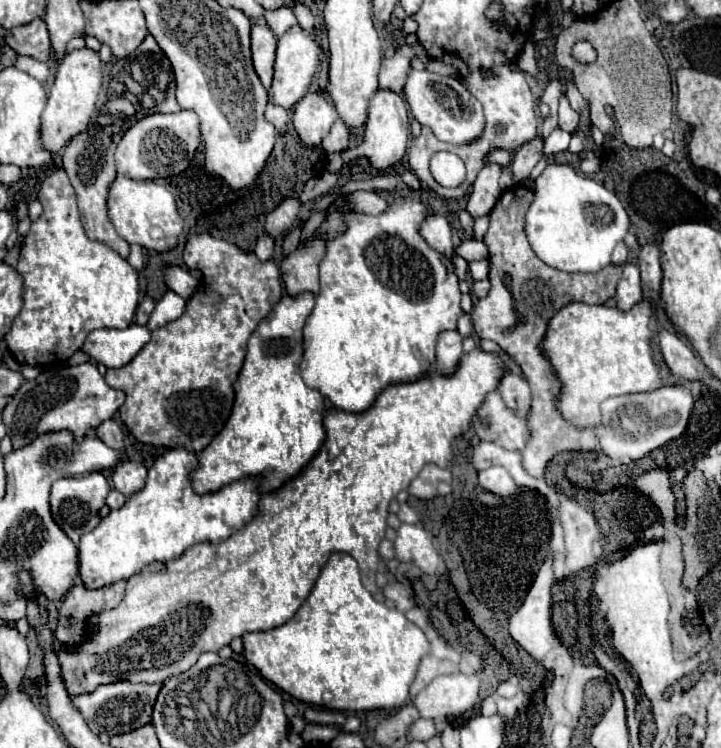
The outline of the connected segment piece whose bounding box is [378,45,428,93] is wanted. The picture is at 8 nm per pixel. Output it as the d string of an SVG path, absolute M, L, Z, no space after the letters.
M402 45L400 49L396 49L396 55L390 59L382 61L380 67L380 75L378 75L378 83L380 89L394 89L394 93L400 93L404 89L406 83L406 73L410 69L410 59L418 57L420 61L426 61L426 51L418 45L418 47L408 47Z

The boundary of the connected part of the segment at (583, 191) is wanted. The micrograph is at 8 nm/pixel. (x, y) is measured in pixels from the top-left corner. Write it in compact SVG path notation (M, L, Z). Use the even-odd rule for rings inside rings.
M548 163L534 181L534 201L524 217L524 229L536 257L560 271L596 273L610 263L618 241L628 233L628 215L614 193L594 179L578 175L570 165Z

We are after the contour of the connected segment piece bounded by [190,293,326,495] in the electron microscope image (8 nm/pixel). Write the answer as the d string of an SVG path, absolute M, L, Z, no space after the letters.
M312 293L296 299L284 295L252 333L242 371L234 383L236 399L230 421L226 421L222 433L218 433L202 453L196 453L198 469L190 473L190 481L198 495L216 493L246 477L258 481L260 493L270 493L270 489L278 489L282 481L296 477L322 447L326 437L322 425L324 397L306 387L300 377L300 361L304 355L302 329L312 309Z

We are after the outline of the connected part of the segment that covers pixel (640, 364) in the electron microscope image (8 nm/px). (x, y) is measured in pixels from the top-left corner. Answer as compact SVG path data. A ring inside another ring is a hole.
M640 301L628 313L616 307L570 303L550 319L546 337L542 339L542 355L550 361L558 381L562 381L562 393L558 395L558 411L562 413L562 417L566 417L566 421L574 423L578 429L594 429L602 423L600 405L604 399L628 393L654 391L662 385L650 349L650 339L654 337L654 333L648 327L650 317L650 305L646 301Z

